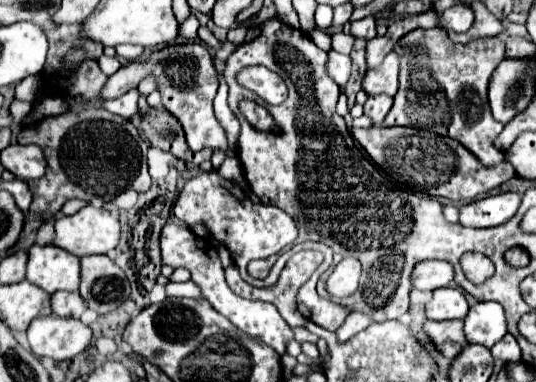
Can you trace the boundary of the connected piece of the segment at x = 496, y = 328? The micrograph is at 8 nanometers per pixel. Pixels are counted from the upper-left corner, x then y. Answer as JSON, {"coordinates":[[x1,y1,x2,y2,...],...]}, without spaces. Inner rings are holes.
{"coordinates":[[477,302,465,316,463,332,467,344,481,344,485,348,491,348,507,334,503,306,497,302]]}

